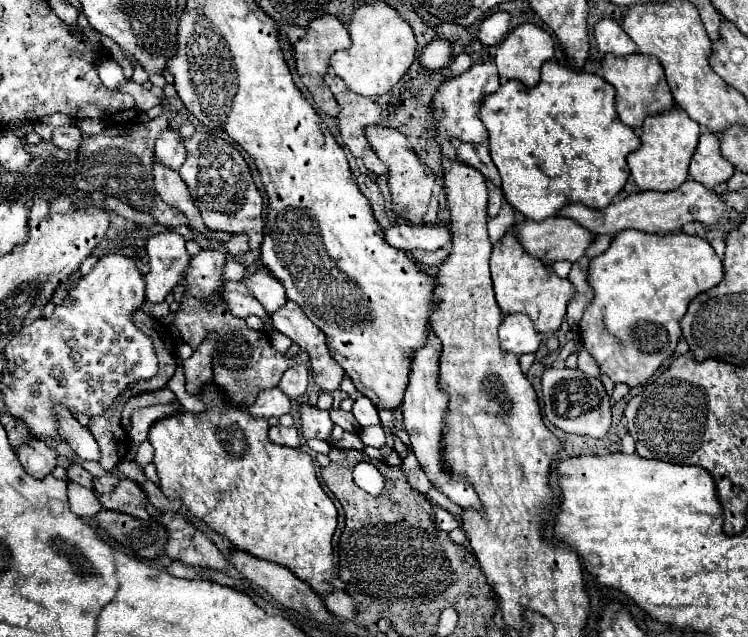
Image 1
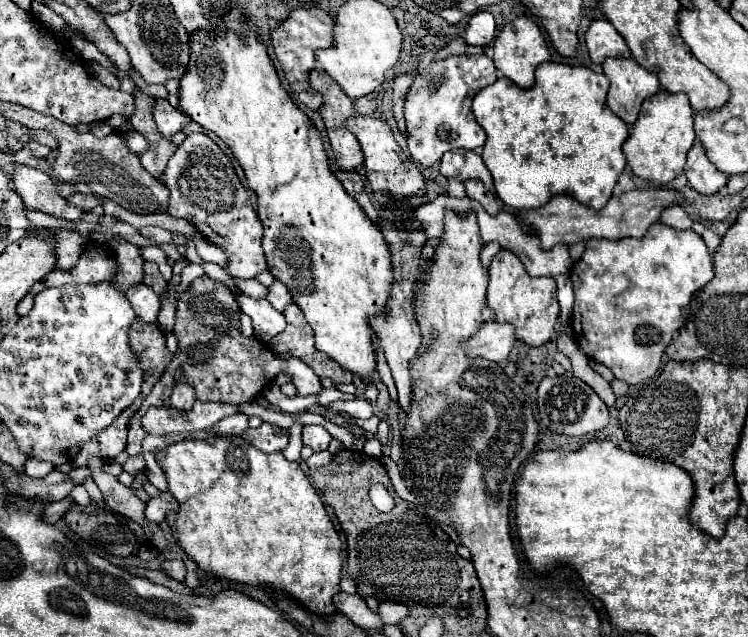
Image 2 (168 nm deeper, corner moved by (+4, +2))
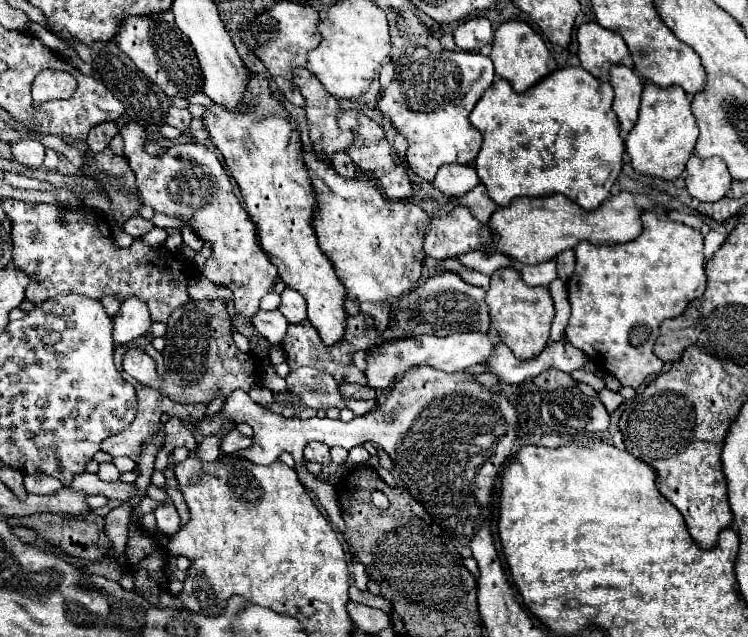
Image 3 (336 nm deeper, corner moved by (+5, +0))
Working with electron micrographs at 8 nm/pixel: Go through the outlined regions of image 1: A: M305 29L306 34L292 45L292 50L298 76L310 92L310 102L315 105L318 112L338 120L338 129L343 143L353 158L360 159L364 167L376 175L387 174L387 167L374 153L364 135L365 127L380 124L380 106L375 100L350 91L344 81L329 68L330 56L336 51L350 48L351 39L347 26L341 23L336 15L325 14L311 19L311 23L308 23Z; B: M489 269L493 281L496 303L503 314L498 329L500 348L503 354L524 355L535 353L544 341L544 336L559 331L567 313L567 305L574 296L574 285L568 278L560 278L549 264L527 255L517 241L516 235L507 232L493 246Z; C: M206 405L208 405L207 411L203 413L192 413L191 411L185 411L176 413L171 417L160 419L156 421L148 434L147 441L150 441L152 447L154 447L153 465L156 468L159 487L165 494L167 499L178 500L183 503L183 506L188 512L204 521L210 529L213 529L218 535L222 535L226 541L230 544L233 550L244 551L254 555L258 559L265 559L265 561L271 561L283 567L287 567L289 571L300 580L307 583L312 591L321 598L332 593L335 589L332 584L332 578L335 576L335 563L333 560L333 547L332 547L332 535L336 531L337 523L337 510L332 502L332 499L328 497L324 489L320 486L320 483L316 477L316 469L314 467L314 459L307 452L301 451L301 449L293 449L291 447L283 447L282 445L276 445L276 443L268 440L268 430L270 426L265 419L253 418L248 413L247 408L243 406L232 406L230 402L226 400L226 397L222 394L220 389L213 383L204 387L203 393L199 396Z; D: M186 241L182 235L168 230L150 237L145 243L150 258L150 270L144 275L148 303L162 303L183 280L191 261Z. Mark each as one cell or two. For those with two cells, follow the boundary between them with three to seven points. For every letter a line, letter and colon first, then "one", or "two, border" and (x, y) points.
A: two, border (329, 71), (322, 79), (339, 107), (336, 117)
B: two, border (503, 316), (513, 313), (524, 314), (533, 326), (545, 335)
C: one
D: one

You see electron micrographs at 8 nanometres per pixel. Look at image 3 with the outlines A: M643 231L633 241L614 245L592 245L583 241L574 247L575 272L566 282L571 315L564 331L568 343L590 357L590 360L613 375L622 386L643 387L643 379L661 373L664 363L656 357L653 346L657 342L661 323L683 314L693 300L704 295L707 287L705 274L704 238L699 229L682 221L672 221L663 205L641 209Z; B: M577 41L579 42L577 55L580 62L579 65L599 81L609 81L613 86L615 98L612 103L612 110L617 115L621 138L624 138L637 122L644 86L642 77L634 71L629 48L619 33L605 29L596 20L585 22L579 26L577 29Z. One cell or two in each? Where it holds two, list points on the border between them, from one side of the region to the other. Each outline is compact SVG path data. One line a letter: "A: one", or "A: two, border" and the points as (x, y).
A: one
B: two, border (633, 68), (624, 64), (616, 64), (609, 71), (610, 81)

